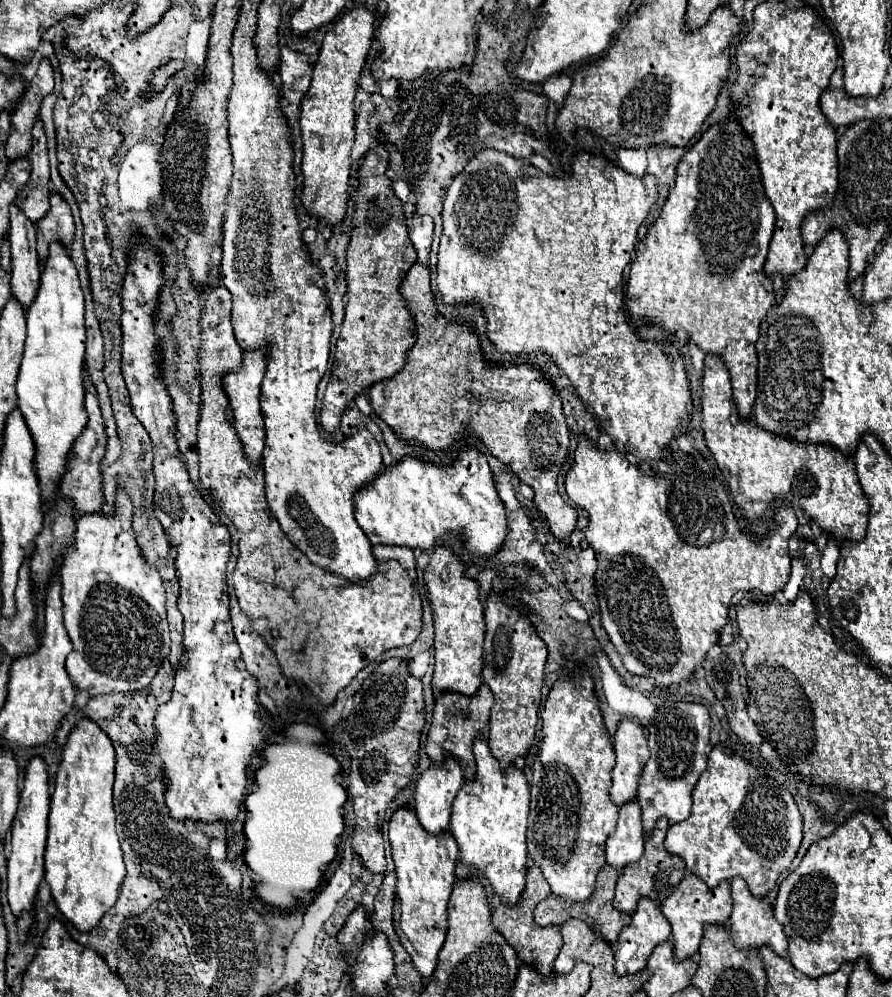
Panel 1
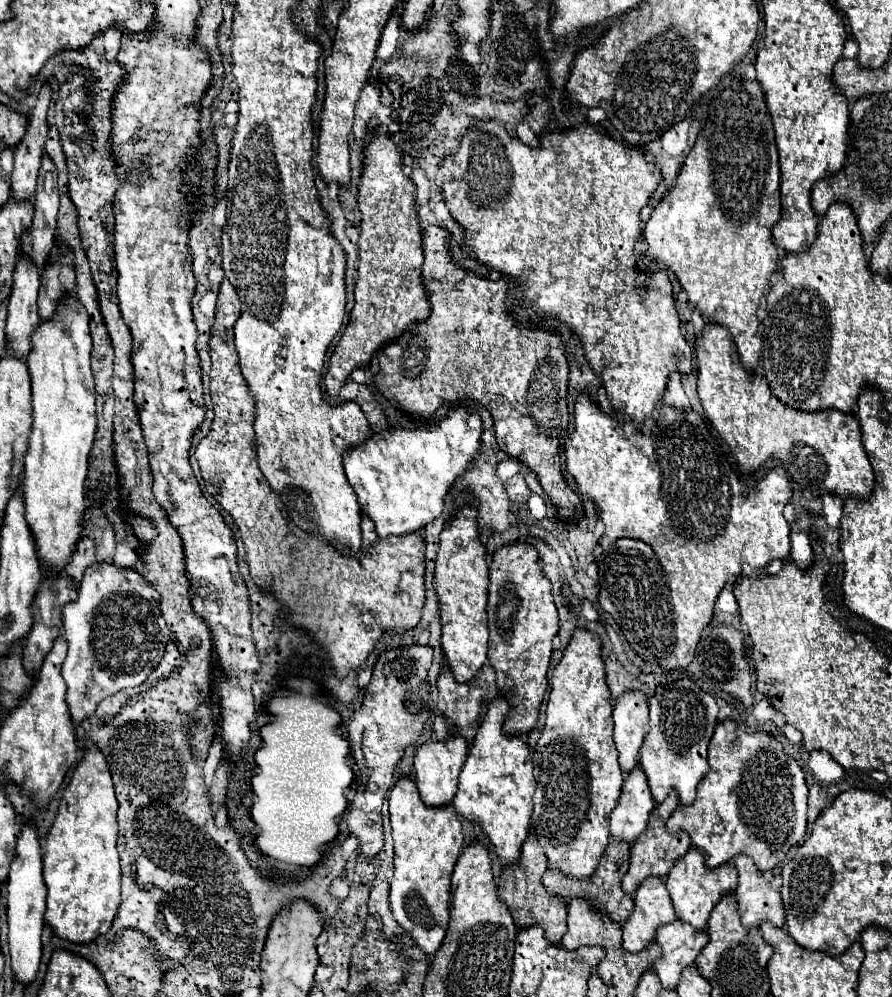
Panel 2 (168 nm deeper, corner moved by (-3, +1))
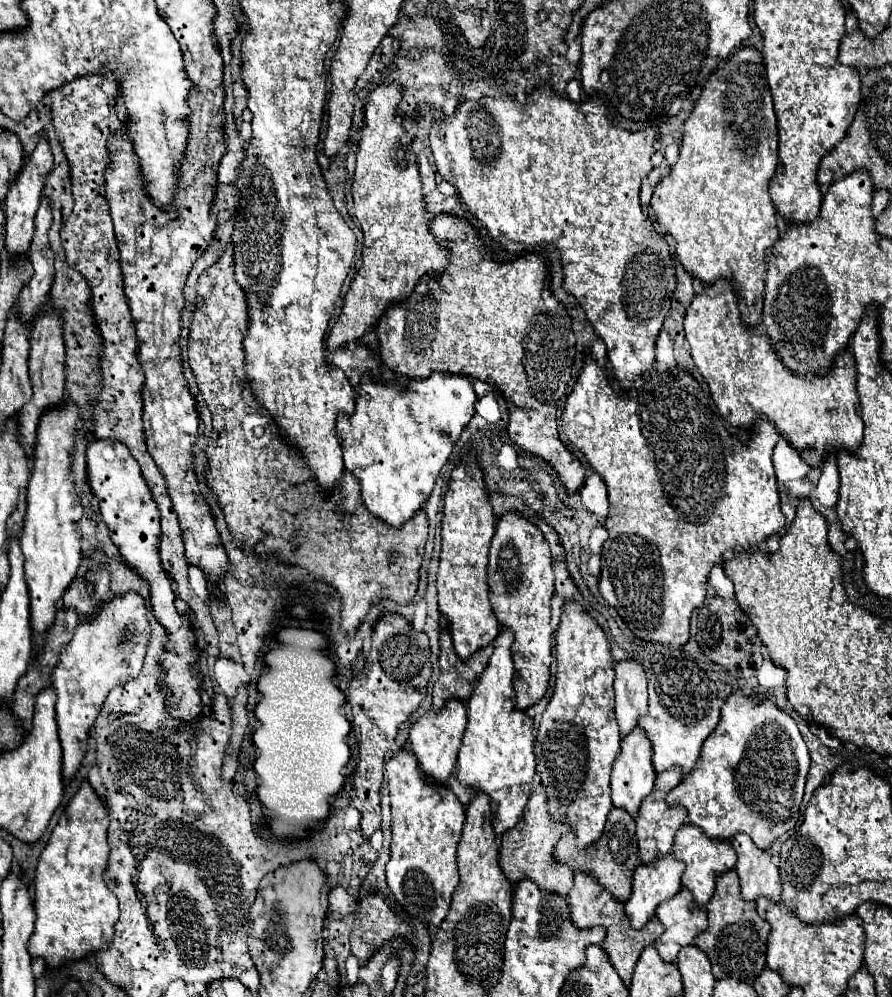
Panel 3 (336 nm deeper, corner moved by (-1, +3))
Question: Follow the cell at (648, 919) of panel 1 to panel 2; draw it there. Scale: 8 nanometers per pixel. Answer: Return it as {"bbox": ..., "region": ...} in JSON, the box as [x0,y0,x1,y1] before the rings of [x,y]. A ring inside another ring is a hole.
{"bbox":[622,876,676,952],"region":[[[654,876],[642,882],[634,894],[634,912],[622,926],[624,930],[624,950],[626,952],[640,952],[650,940],[656,938],[656,928],[660,924],[670,924],[676,920],[672,898],[664,886],[664,880]]]}

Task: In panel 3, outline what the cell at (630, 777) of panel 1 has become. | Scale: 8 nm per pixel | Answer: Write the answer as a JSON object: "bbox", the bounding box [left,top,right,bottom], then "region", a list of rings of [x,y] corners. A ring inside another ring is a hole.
{"bbox":[616,662,648,736],"region":[[[620,662],[616,664],[616,720],[620,726],[620,736],[628,736],[642,716],[648,712],[648,692],[646,692],[646,674],[638,662]]]}

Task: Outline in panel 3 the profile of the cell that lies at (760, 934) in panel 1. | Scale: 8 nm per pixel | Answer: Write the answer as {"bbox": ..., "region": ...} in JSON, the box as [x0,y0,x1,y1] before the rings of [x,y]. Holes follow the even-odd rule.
{"bbox":[730,834,780,902],"region":[[[736,834],[730,844],[738,854],[736,872],[740,878],[742,898],[746,902],[756,902],[760,896],[764,896],[772,902],[780,902],[780,872],[772,862],[770,852],[756,850],[754,842],[750,842],[746,834]]]}

